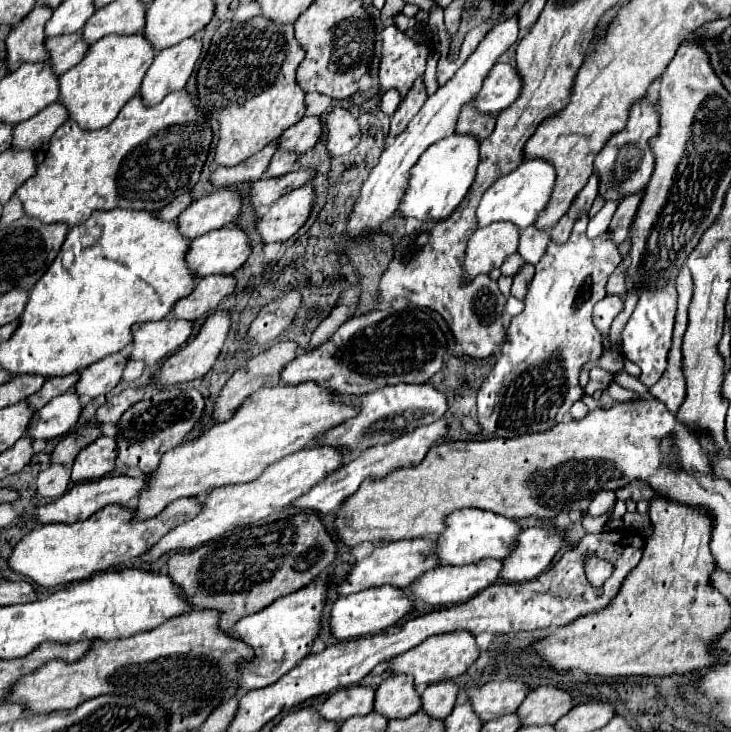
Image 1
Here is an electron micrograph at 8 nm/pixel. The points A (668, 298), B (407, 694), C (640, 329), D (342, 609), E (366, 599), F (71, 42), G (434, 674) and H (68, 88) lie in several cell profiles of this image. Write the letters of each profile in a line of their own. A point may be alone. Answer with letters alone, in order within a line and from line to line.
A C
B
D E
F
G
H

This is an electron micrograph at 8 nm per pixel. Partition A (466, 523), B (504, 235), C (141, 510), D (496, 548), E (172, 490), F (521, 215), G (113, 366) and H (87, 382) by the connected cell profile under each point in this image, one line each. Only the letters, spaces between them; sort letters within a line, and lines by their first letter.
A D
B
C E
F
G H

